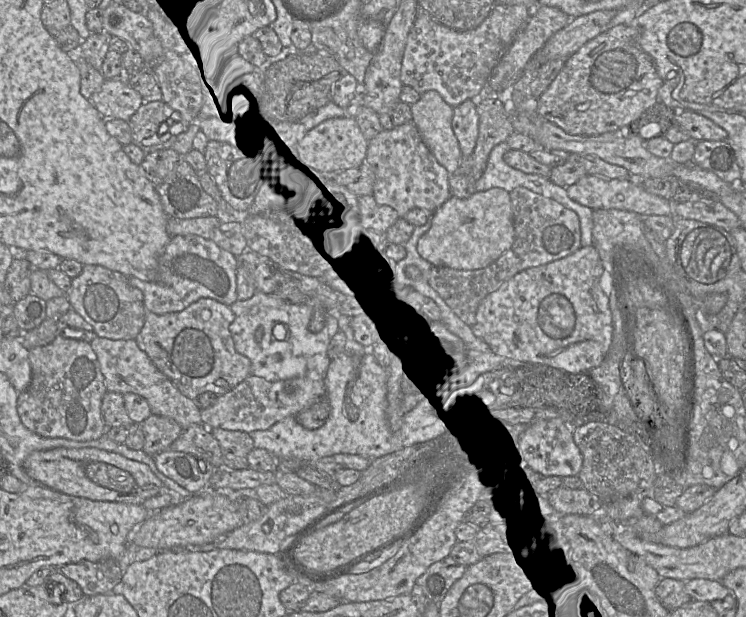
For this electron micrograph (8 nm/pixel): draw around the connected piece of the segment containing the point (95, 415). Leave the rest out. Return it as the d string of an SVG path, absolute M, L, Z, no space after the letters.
M63 334L58 335L53 342L48 345L35 347L29 350L29 360L31 364L32 370L32 378L31 383L26 390L23 392L18 392L18 400L17 400L17 411L21 418L22 423L26 428L30 431L47 438L66 438L75 441L88 441L88 440L95 440L102 437L106 434L108 428L105 425L105 422L102 417L101 413L101 404L102 399L105 393L107 392L105 378L101 372L100 363L98 361L97 355L92 349L90 343L84 340L77 340L72 338L67 338L63 336Z

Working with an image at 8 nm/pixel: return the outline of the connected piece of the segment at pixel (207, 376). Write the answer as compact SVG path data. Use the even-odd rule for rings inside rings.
M201 298L182 311L146 314L145 323L135 340L187 398L195 400L206 391L222 395L251 374L251 361L236 351L229 330L235 319L230 306L212 298Z

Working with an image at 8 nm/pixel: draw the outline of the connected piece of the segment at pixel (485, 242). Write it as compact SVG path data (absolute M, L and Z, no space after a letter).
M491 189L467 200L448 201L431 215L429 229L418 239L414 255L429 268L473 271L486 268L509 250L514 225L509 193Z

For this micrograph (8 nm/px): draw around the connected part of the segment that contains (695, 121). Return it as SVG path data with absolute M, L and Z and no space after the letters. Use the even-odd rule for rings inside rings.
M689 110L676 111L675 121L695 142L726 141L728 136L727 132L712 120Z

